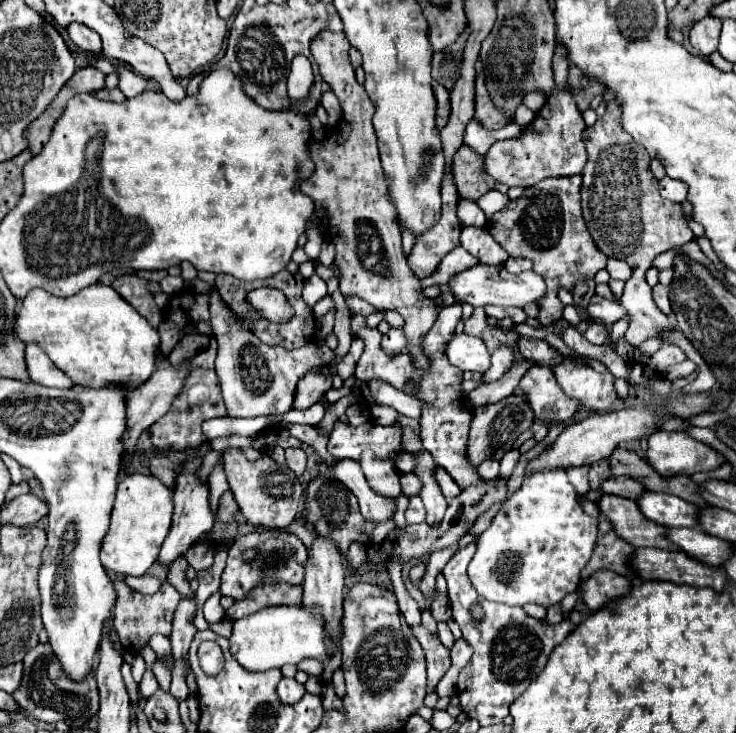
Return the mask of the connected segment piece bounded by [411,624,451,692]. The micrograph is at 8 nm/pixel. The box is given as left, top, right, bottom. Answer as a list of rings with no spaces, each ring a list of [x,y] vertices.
[[[423,624],[411,628],[417,640],[421,642],[425,654],[427,654],[427,692],[433,692],[437,682],[443,678],[443,674],[451,666],[449,650],[439,642],[439,636],[429,632]]]

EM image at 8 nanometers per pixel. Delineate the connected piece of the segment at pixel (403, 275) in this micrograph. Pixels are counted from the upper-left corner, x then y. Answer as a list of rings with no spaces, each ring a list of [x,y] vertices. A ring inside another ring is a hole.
[[[319,32],[313,38],[313,58],[319,64],[323,80],[341,102],[343,120],[321,144],[311,144],[315,172],[309,180],[301,182],[301,192],[313,198],[315,210],[323,210],[329,216],[327,238],[337,248],[335,262],[341,270],[339,288],[343,296],[359,296],[375,308],[399,312],[405,318],[405,352],[415,356],[417,368],[427,368],[429,360],[421,352],[421,340],[435,324],[439,304],[423,294],[421,280],[413,276],[413,270],[407,266],[407,258],[401,248],[401,226],[397,226],[397,210],[389,200],[377,138],[371,124],[375,106],[365,88],[355,80],[355,68],[349,62],[349,48],[351,44],[343,32]]]

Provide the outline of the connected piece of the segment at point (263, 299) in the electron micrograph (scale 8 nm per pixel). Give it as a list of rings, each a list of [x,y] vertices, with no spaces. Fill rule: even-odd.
[[[257,288],[251,290],[245,298],[245,302],[257,312],[261,314],[261,318],[267,320],[275,320],[277,324],[281,320],[289,320],[289,316],[293,316],[293,308],[289,308],[289,302],[285,300],[285,294],[279,292],[277,288]]]

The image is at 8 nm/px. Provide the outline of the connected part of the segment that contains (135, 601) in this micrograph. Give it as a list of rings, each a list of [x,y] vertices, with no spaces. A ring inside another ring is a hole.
[[[116,579],[114,581],[114,588],[117,590],[117,606],[115,606],[115,616],[113,616],[113,626],[119,634],[119,640],[125,648],[129,650],[141,650],[149,638],[153,634],[163,634],[163,636],[169,636],[171,632],[171,622],[173,622],[173,612],[177,610],[177,604],[181,600],[181,594],[175,590],[169,582],[165,582],[161,586],[161,590],[153,596],[145,596],[145,594],[139,594],[135,590],[131,590],[127,586],[123,579]]]

